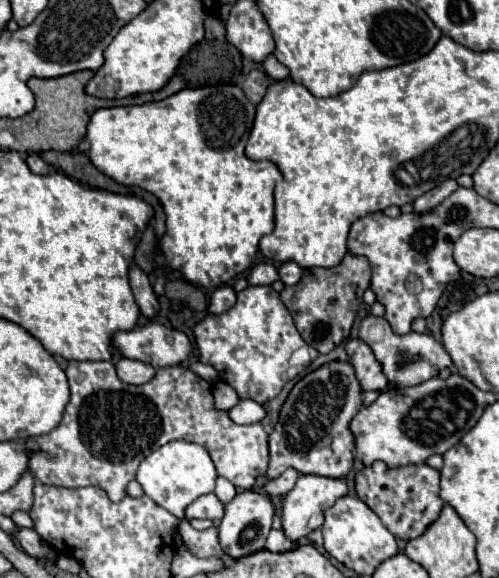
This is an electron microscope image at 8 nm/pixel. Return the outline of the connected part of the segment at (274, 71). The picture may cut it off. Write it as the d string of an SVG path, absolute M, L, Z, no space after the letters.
M272 54L266 56L266 60L262 62L262 68L266 70L266 74L274 80L286 80L288 78L288 68L284 64L280 64Z

